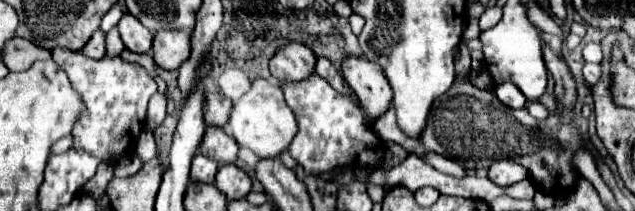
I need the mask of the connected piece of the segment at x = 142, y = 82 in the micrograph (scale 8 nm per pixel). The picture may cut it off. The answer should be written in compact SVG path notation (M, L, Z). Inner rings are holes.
M63 48L53 50L53 60L63 68L73 84L73 88L81 94L87 116L77 122L73 130L73 148L91 152L103 160L119 162L123 156L135 152L137 136L145 130L147 118L147 102L157 92L155 80L147 74L141 64L131 64L117 56L103 56L101 60L93 60L83 52L71 52ZM115 144L119 144L119 152L115 152ZM105 152L111 152L105 158Z

